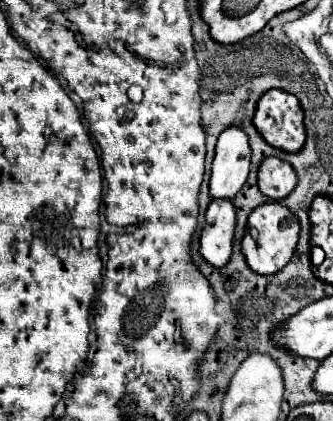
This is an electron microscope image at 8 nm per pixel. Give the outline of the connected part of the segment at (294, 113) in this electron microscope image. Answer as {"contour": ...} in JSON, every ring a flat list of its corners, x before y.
{"contour":[[270,90,260,96,254,112,258,134,274,148,298,152,304,146,304,112,296,96,284,90]]}

